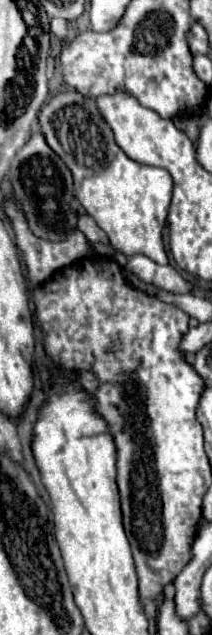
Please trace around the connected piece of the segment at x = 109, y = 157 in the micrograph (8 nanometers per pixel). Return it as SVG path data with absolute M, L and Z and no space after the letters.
M67 89L67 91L55 95L47 105L43 105L43 109L39 113L39 125L41 125L41 133L43 133L45 141L49 143L49 147L61 157L61 161L73 173L77 201L97 221L97 225L107 233L109 243L95 243L93 249L101 255L113 255L119 251L129 257L129 255L143 253L149 259L153 259L155 263L167 265L167 255L163 249L161 233L165 227L167 209L169 209L169 201L171 201L171 189L173 189L171 175L161 167L147 167L147 165L141 165L141 163L135 163L133 159L129 159L121 151L121 147L115 143L113 131L105 123L95 101L79 95L77 91Z

